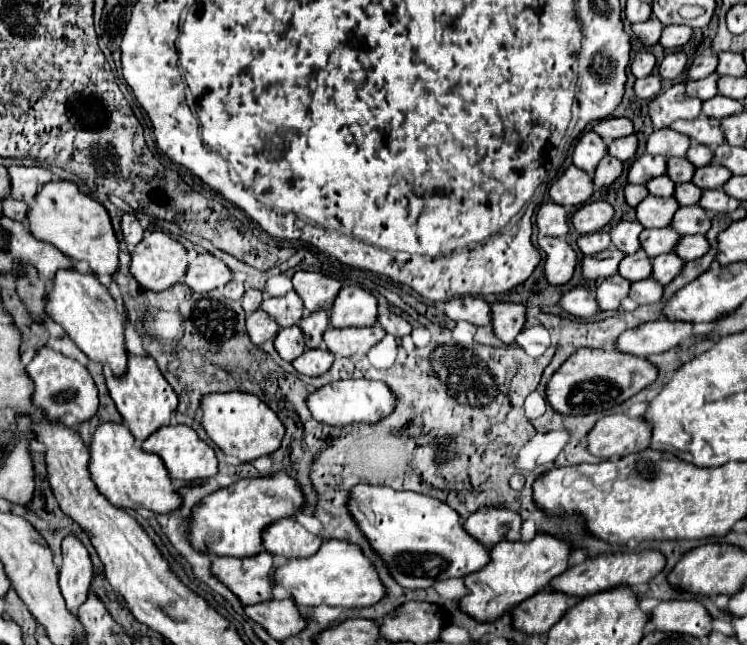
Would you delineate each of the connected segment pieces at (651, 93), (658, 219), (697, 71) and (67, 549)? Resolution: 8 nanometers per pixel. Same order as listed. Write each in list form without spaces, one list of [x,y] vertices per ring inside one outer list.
[[[650,74],[650,76],[640,78],[640,80],[634,82],[634,94],[636,94],[638,98],[650,100],[650,98],[654,98],[658,92],[660,92],[660,76],[658,76],[658,74]]]
[[[646,196],[636,208],[636,220],[644,228],[666,228],[672,222],[674,212],[678,210],[678,202],[670,198]]]
[[[710,48],[698,51],[696,58],[692,60],[692,66],[688,68],[686,82],[690,80],[700,80],[710,76],[716,70],[716,54]]]
[[[68,536],[62,542],[62,568],[58,586],[70,612],[76,612],[78,606],[86,602],[90,582],[92,582],[92,562],[88,550],[78,538]]]

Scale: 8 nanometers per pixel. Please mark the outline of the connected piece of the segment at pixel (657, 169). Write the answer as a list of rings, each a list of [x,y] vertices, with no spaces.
[[[644,154],[630,164],[626,182],[628,184],[646,184],[650,178],[656,178],[664,172],[666,172],[666,158]]]

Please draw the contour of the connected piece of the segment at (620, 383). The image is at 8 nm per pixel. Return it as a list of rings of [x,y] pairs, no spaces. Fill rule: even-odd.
[[[580,348],[574,352],[550,378],[546,386],[546,400],[558,414],[582,416],[594,412],[590,406],[618,406],[650,386],[658,378],[658,368],[646,358],[622,354],[618,350],[590,350]]]

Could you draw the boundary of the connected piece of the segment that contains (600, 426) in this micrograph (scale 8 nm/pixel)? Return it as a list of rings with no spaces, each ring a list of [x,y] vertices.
[[[624,414],[604,416],[594,424],[586,436],[586,448],[598,458],[628,456],[650,446],[650,426],[642,418],[628,418]]]

